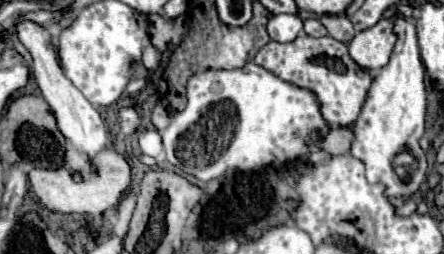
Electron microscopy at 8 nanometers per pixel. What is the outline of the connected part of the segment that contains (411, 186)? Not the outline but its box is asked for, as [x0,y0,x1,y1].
[350,18,428,198]

